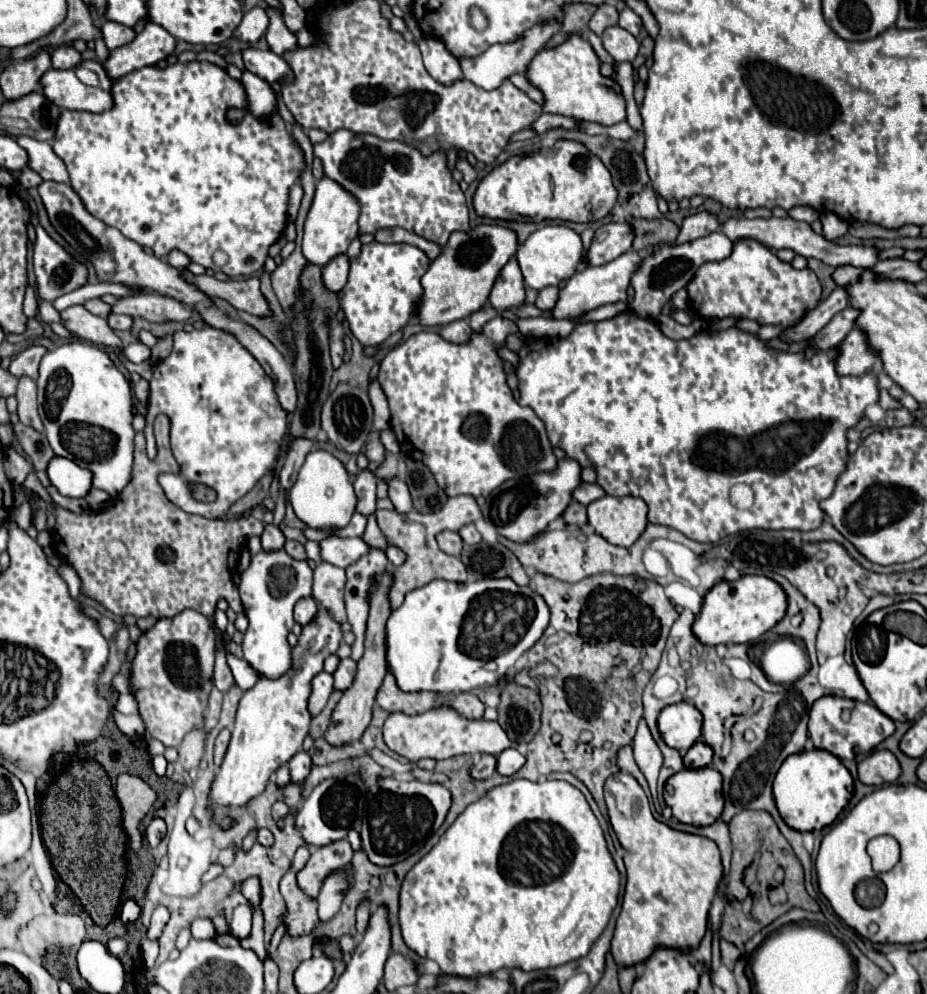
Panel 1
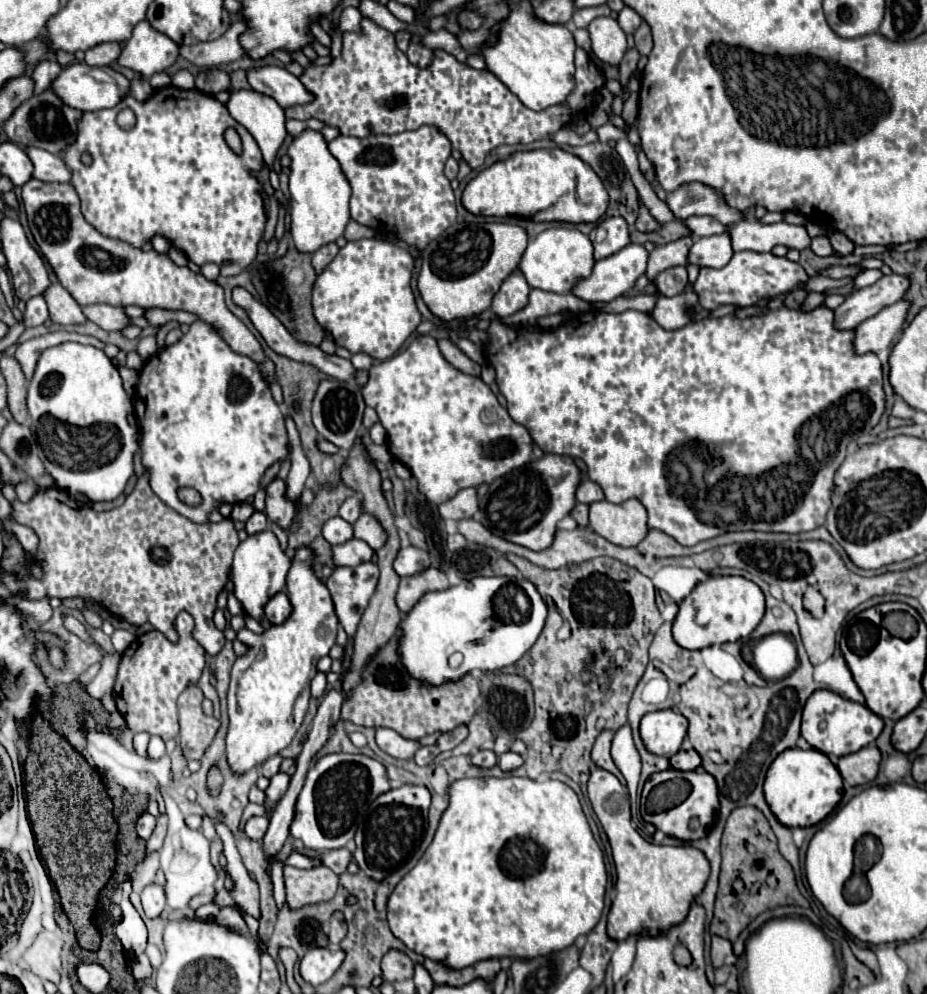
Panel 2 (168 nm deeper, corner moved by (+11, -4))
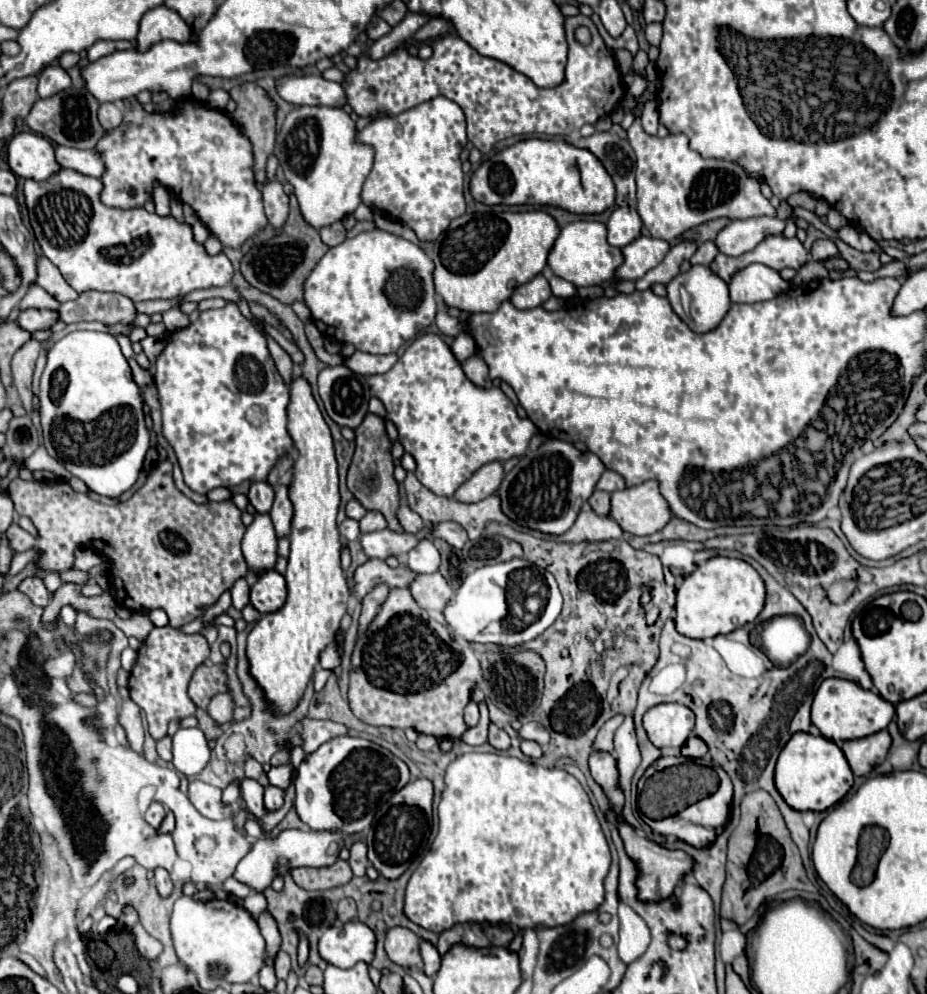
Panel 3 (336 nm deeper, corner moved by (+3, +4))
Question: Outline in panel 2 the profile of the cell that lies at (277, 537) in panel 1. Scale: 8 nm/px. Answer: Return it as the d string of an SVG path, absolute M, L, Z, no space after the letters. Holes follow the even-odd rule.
M254 511L254 515L246 521L246 531L248 535L256 535L256 533L262 533L268 529L268 519L264 513L258 513Z

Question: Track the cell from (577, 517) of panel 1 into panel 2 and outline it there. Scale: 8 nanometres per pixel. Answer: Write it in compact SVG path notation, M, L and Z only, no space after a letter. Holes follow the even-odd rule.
M576 503L574 509L572 509L572 513L570 513L570 517L576 519L576 523L578 523L580 529L584 529L584 527L588 525L588 505L584 505L584 503Z

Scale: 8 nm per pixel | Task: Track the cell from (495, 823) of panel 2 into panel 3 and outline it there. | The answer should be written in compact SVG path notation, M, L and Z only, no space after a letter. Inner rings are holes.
M464 753L448 765L446 775L444 775L444 785L446 787L442 791L442 799L438 805L438 821L440 821L438 835L436 835L430 851L418 865L418 869L412 873L408 887L406 887L404 913L408 919L412 919L414 923L422 925L424 929L430 929L436 933L442 933L446 927L452 927L454 923L462 923L462 921L478 921L478 923L488 921L494 925L510 925L518 931L518 929L528 929L528 927L536 929L542 925L546 925L546 927L566 925L576 915L598 909L598 905L604 901L604 877L610 867L610 849L608 849L606 837L600 829L600 823L596 819L596 813L592 809L592 803L576 777L572 777L570 773L566 773L562 769L546 769L536 763L522 761L522 759L508 757L508 755Z

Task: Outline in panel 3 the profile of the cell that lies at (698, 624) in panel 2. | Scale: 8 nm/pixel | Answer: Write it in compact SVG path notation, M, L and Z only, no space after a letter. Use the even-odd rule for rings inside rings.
M712 557L686 575L676 589L676 629L692 639L728 635L750 623L764 607L764 583L752 565L732 557Z

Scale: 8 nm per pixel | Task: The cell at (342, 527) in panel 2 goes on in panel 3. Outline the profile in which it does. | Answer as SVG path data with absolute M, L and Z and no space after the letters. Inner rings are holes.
M344 519L344 521L340 523L340 535L342 535L344 539L348 539L348 541L358 539L358 537L360 537L358 521L354 521L354 519Z

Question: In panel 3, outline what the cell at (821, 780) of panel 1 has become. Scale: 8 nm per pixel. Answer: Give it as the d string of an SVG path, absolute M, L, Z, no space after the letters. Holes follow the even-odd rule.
M794 733L780 751L776 763L776 787L784 801L796 811L824 811L838 803L852 787L852 771L842 749L822 737L810 733Z

